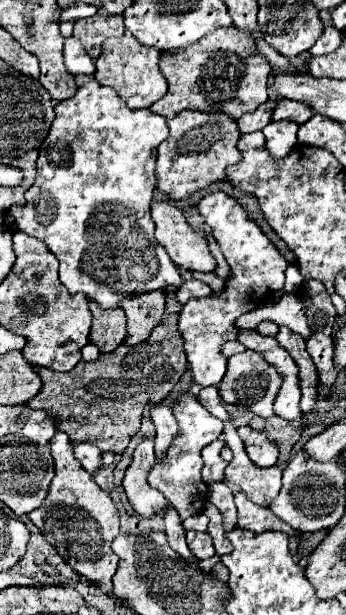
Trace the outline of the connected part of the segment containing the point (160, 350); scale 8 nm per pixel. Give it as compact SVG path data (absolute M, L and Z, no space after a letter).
M178 312L168 314L146 342L138 346L120 344L114 352L100 354L94 362L78 362L70 372L40 368L42 390L28 406L50 412L58 420L58 430L66 432L72 444L92 442L102 452L122 454L130 438L140 430L144 408L164 400L186 372L188 360L178 332L178 316Z

